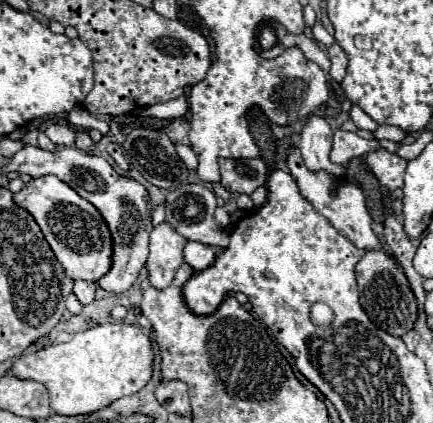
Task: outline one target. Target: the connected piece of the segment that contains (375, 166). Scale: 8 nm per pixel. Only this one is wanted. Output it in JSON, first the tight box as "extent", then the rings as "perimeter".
{"extent":[366,150,406,190],"perimeter":[[[380,150],[380,152],[372,152],[366,156],[366,164],[370,166],[370,170],[374,172],[374,176],[380,180],[382,186],[386,186],[388,190],[396,190],[402,188],[402,178],[404,178],[404,164],[406,160],[388,152],[388,150]]]}

